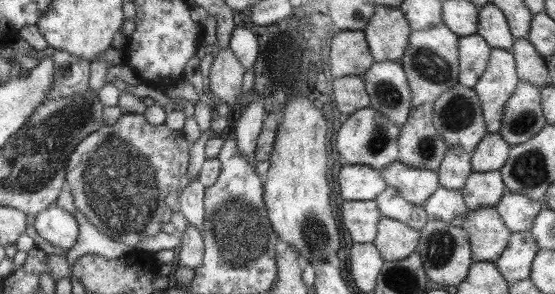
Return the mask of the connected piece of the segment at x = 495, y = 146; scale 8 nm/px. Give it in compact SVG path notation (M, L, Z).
M499 132L488 133L476 151L471 153L472 171L487 173L499 171L508 161L512 146L501 137Z

